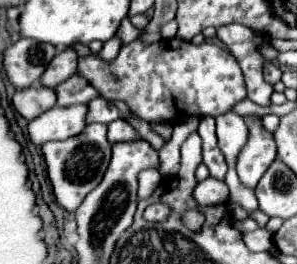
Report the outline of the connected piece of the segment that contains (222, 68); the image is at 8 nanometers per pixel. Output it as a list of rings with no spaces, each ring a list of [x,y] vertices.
[[[179,37],[173,39],[163,39],[151,45],[143,45],[141,41],[133,41],[129,45],[123,45],[119,55],[107,63],[103,61],[99,55],[87,55],[79,59],[77,65],[77,75],[81,75],[83,79],[87,79],[103,97],[111,97],[111,99],[121,99],[127,103],[129,111],[147,121],[147,123],[169,123],[169,125],[177,125],[183,119],[189,117],[214,117],[227,113],[233,109],[235,103],[243,101],[247,97],[245,91],[245,83],[243,83],[243,73],[239,71],[239,63],[235,63],[233,55],[213,43],[201,43],[201,45],[193,45],[191,41],[183,41]]]

